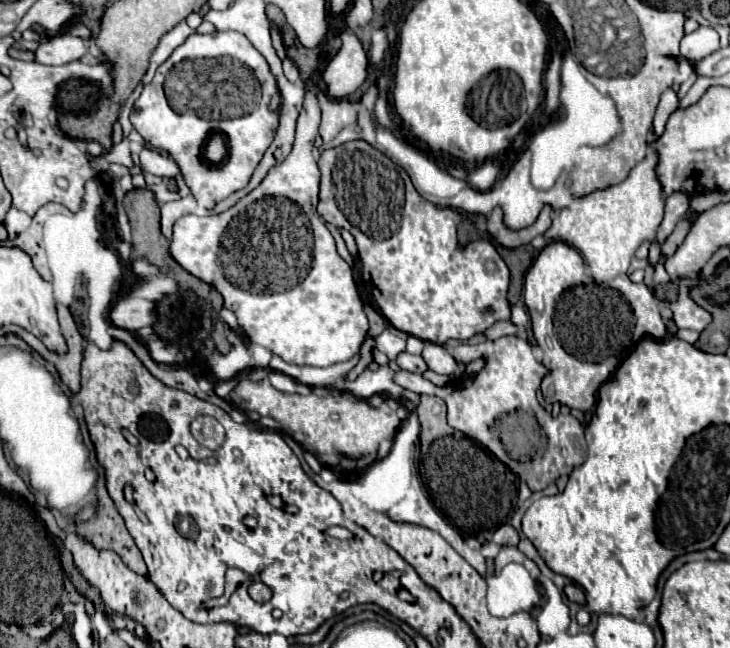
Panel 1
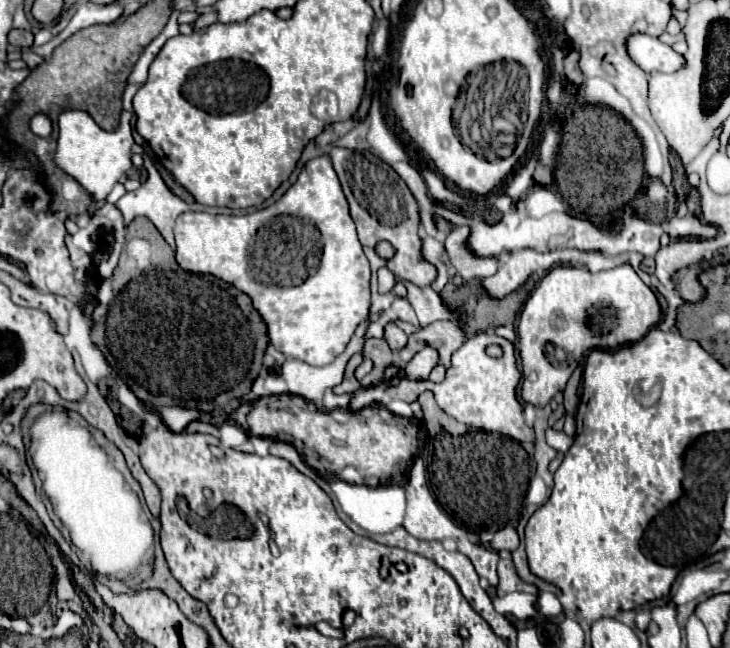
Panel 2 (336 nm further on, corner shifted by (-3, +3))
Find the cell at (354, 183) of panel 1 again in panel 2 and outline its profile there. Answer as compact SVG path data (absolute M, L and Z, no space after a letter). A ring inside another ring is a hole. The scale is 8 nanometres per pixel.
M331 148L329 152L333 168L341 180L343 192L351 206L351 218L355 220L357 234L363 246L375 246L377 240L389 240L397 254L395 258L387 260L387 268L413 284L425 286L431 284L437 276L435 268L427 262L421 262L421 238L417 234L419 228L419 214L415 206L415 198L407 190L407 184L395 174L395 170L385 164L383 160L375 158L371 152L355 152L349 148Z

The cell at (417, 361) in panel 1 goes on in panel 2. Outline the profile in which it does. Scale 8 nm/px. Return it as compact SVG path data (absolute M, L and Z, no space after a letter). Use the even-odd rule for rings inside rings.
M389 322L385 326L385 340L389 344L389 348L395 352L395 350L401 350L405 344L407 344L407 334L393 322Z

